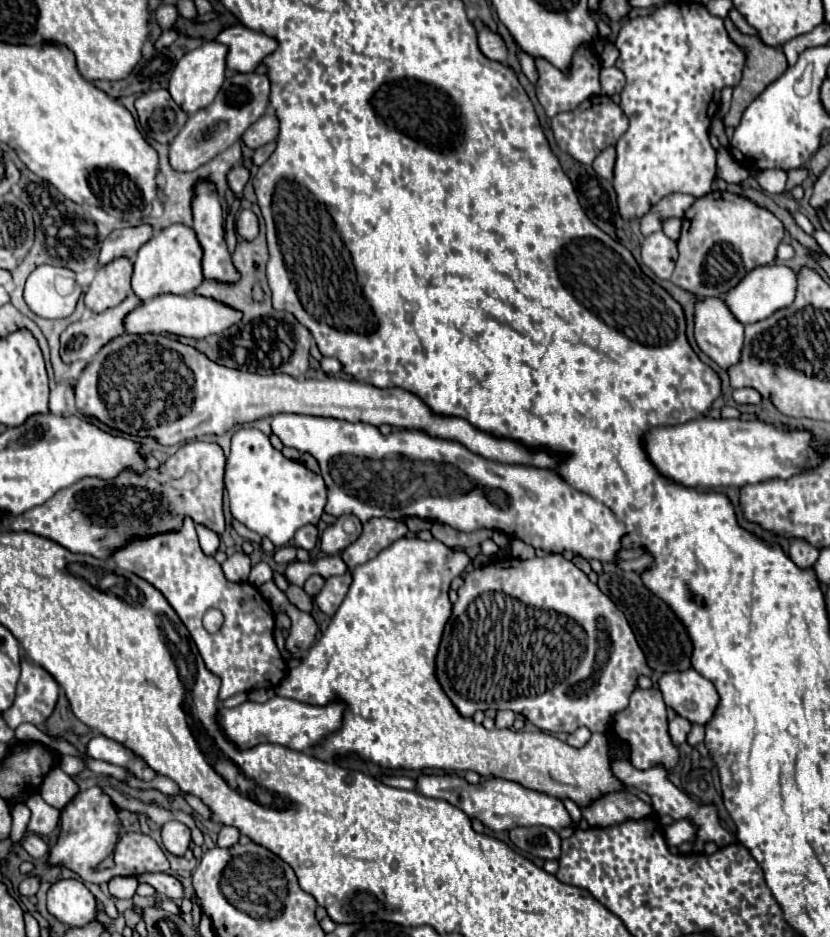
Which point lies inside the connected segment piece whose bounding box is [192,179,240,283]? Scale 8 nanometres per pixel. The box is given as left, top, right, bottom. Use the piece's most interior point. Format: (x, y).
(217, 264)

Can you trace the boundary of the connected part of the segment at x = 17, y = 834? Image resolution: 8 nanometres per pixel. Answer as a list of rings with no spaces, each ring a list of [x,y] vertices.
[[[14,803],[12,805],[12,833],[10,833],[10,839],[12,843],[20,843],[20,839],[24,837],[26,833],[26,827],[28,827],[28,819],[30,819],[30,809],[24,805],[24,803]]]

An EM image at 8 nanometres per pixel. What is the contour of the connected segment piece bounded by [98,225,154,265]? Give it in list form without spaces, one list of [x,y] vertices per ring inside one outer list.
[[[150,225],[112,231],[100,247],[100,257],[98,257],[100,265],[106,265],[118,257],[134,259],[138,249],[152,237],[152,233],[154,233],[154,229]]]

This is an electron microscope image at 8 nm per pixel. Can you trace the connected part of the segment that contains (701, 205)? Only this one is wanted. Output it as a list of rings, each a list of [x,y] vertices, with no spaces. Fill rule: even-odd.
[[[712,191],[694,201],[694,205],[686,211],[682,223],[682,235],[678,239],[680,257],[676,261],[676,269],[672,273],[672,283],[684,291],[694,293],[696,297],[718,297],[724,299],[726,293],[736,287],[746,273],[756,267],[770,265],[776,259],[776,247],[782,241],[784,225],[778,217],[774,217],[768,209],[758,207],[750,199],[742,195],[734,195],[728,191]]]

